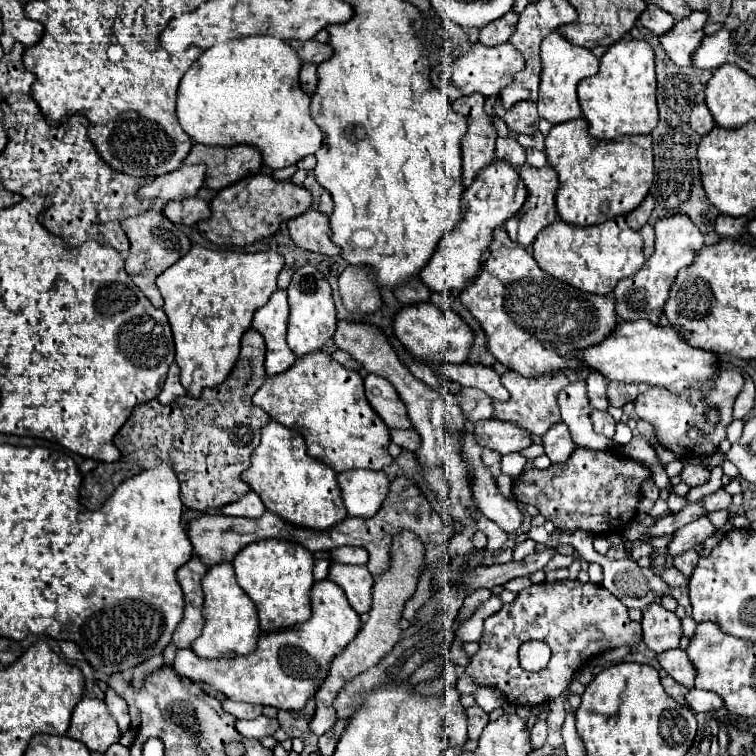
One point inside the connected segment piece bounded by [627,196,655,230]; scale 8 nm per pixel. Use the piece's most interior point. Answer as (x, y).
(638, 218)

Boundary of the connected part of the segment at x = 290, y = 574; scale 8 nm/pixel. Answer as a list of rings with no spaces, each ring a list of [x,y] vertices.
[[[259,540],[245,546],[231,564],[239,586],[257,608],[263,632],[291,628],[311,618],[309,594],[313,586],[313,554],[307,548],[287,540]]]

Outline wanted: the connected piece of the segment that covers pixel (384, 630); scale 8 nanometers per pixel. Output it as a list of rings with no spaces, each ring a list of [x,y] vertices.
[[[407,530],[395,532],[393,534],[393,544],[391,544],[391,562],[389,562],[389,568],[385,570],[385,574],[375,576],[375,584],[373,584],[373,606],[371,606],[371,610],[367,614],[367,620],[365,620],[361,632],[357,634],[357,638],[339,656],[335,656],[335,660],[331,662],[331,668],[329,668],[329,674],[327,674],[323,686],[315,694],[317,712],[315,712],[315,718],[311,720],[311,732],[313,734],[323,736],[335,724],[333,700],[341,692],[341,688],[349,680],[353,680],[357,674],[361,674],[361,672],[377,666],[379,660],[385,658],[393,650],[393,646],[401,640],[399,620],[403,616],[403,606],[415,594],[417,580],[419,580],[423,568],[425,568],[425,546],[423,546],[423,542],[419,542],[419,538],[415,534],[411,534],[411,532],[407,532]]]

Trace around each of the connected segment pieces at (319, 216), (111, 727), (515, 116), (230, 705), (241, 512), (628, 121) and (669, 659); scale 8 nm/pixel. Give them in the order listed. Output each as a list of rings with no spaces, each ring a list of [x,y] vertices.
[[[309,208],[305,214],[301,214],[297,218],[291,218],[287,222],[287,228],[289,228],[291,240],[305,250],[319,252],[319,254],[329,254],[329,256],[341,254],[339,246],[335,246],[329,240],[329,236],[331,236],[329,218],[319,210]]]
[[[83,696],[73,710],[67,736],[81,740],[89,750],[105,752],[111,744],[119,742],[121,732],[107,712],[105,700]]]
[[[521,100],[503,114],[503,120],[515,134],[535,134],[539,124],[537,104],[531,100]]]
[[[225,700],[225,702],[223,702],[223,710],[229,712],[229,714],[233,714],[235,718],[241,718],[241,720],[253,720],[253,718],[261,716],[263,706],[259,706],[259,704],[245,704],[245,702]]]
[[[247,492],[241,500],[221,508],[221,514],[225,516],[245,516],[245,518],[259,518],[263,512],[265,512],[265,506],[255,492]]]
[[[633,38],[615,42],[603,54],[599,72],[583,78],[577,86],[583,116],[591,124],[589,134],[597,140],[613,140],[625,134],[651,134],[659,122],[655,90],[655,62],[649,42]]]
[[[679,648],[667,650],[667,652],[659,654],[657,660],[659,660],[661,668],[667,670],[667,674],[669,674],[673,680],[677,680],[679,684],[683,684],[683,686],[687,686],[687,688],[693,688],[697,670],[695,670],[693,662],[687,658],[687,652],[685,652],[685,650],[679,650]]]

